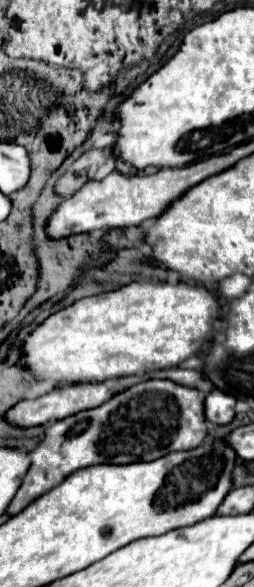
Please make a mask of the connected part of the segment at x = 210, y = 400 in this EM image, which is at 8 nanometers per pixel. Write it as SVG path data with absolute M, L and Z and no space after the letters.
M214 389L204 399L204 417L210 423L226 425L234 419L234 405L236 405L236 399L232 395L226 395L226 393L220 393L218 389Z

